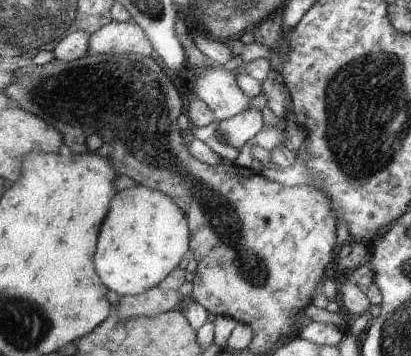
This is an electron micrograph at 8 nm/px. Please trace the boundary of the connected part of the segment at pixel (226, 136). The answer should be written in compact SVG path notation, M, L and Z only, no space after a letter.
M247 108L233 116L233 120L223 120L217 124L215 138L219 144L225 144L229 148L241 150L247 140L257 136L263 128L263 118L261 112L255 108Z

